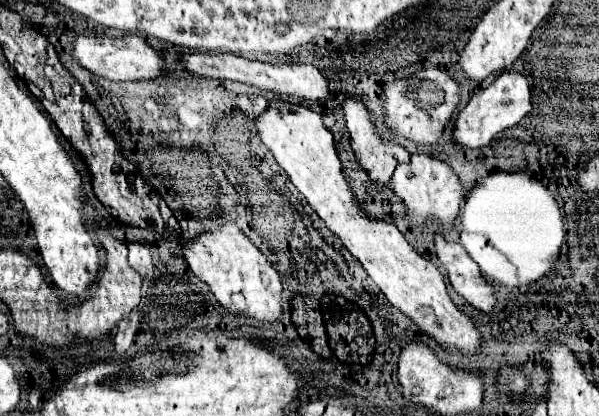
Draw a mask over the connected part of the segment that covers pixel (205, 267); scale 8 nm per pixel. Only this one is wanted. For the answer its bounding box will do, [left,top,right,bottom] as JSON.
[182,223,282,323]

